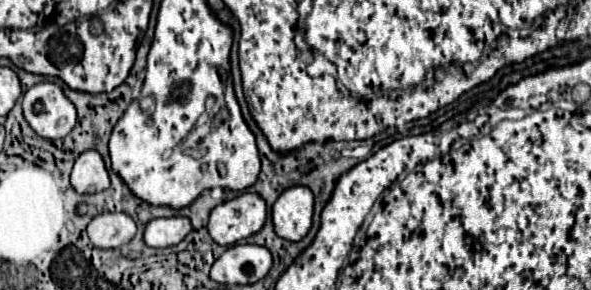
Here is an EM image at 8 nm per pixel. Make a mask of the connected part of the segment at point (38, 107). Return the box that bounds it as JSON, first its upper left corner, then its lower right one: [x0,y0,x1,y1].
[22,82,76,140]

